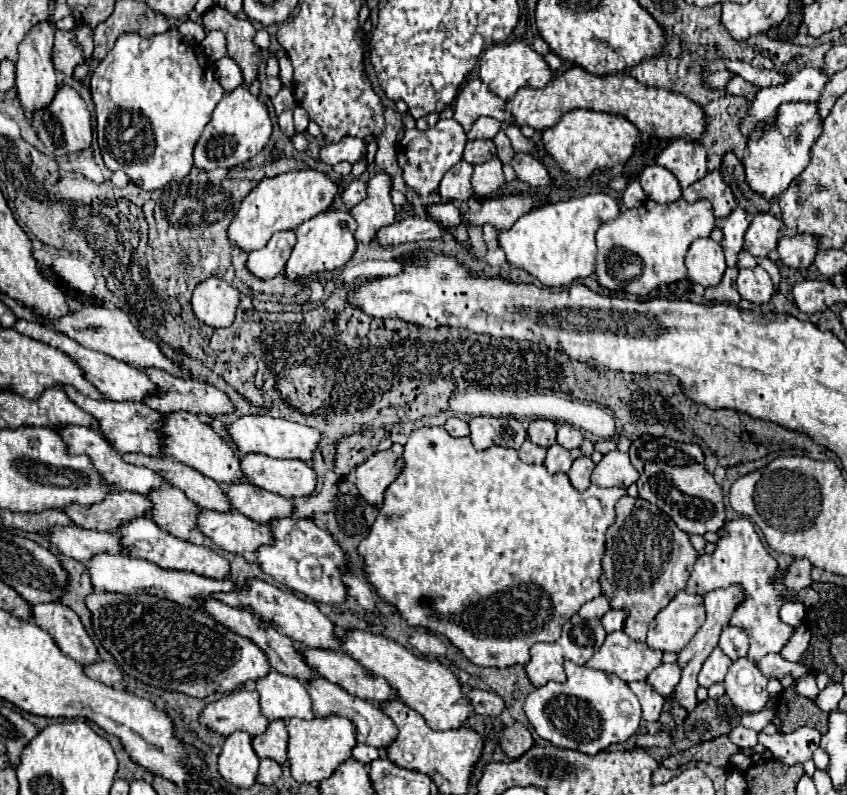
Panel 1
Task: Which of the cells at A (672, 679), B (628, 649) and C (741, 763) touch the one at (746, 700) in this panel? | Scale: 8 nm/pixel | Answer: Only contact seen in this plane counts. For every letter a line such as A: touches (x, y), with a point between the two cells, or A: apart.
A: apart
B: apart
C: apart

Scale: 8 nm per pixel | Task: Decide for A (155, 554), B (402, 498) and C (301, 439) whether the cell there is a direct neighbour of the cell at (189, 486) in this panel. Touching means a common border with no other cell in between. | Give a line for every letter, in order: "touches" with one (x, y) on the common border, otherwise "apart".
A: apart
B: apart
C: apart

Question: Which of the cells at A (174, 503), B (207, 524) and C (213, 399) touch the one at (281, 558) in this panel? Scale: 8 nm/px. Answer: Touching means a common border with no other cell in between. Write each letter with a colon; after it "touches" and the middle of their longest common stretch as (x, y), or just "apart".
A: apart
B: touches (266, 544)
C: apart

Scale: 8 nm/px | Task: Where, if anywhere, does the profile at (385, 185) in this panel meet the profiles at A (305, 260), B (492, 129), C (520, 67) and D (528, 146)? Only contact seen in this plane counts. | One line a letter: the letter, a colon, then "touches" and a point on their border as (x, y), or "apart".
A: touches (356, 226)
B: apart
C: apart
D: apart

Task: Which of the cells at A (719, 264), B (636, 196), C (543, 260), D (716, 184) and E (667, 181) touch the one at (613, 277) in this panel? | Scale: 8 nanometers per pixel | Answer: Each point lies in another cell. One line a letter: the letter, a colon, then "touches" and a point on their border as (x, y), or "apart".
A: touches (687, 252)
B: touches (637, 207)
C: touches (595, 240)
D: touches (705, 199)
E: touches (663, 202)

